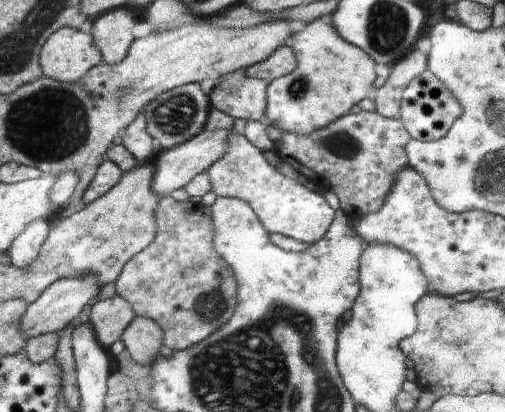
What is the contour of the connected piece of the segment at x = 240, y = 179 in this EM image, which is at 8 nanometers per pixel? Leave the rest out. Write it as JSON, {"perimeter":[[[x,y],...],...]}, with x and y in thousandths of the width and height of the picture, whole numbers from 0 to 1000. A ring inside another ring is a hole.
{"perimeter":[[[455,323],[450,371],[410,420],[430,476],[491,488],[535,570],[556,568],[614,597],[648,570],[665,527],[665,512],[651,500],[638,466],[616,464],[588,437],[556,422],[533,400],[523,371],[503,357],[483,325]]]}

